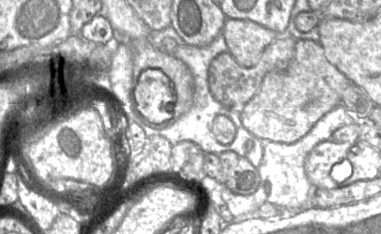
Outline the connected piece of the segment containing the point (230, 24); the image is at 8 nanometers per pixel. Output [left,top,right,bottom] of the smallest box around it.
[221,18,279,67]

